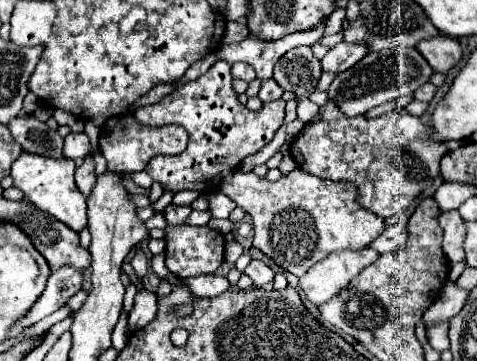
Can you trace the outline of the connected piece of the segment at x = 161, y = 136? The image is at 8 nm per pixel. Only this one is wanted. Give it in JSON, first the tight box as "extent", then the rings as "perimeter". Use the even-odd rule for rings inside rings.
{"extent":[100,112,188,172],"perimeter":[[[132,112],[112,116],[100,130],[100,150],[108,160],[110,172],[142,172],[150,158],[158,155],[178,155],[188,144],[188,132],[182,126],[144,126]]]}

